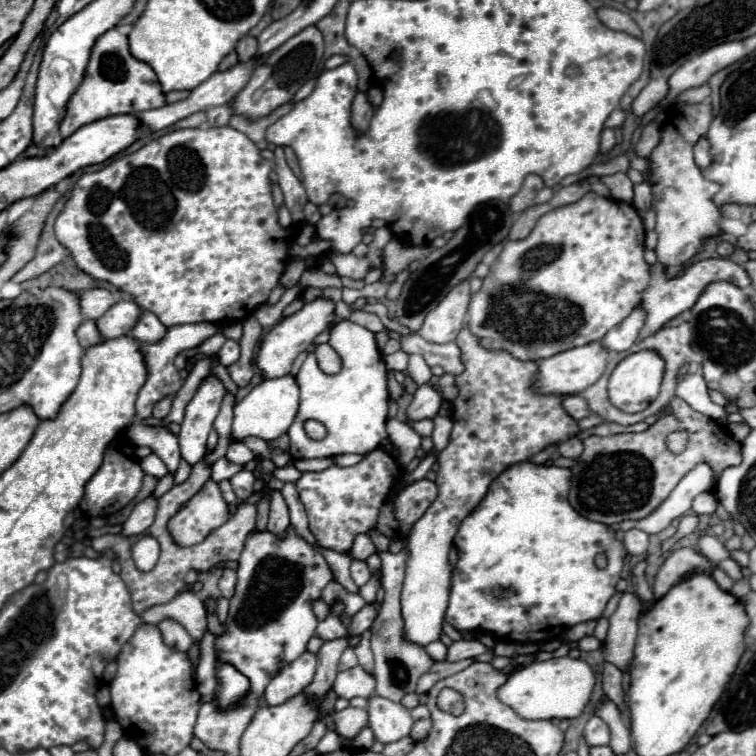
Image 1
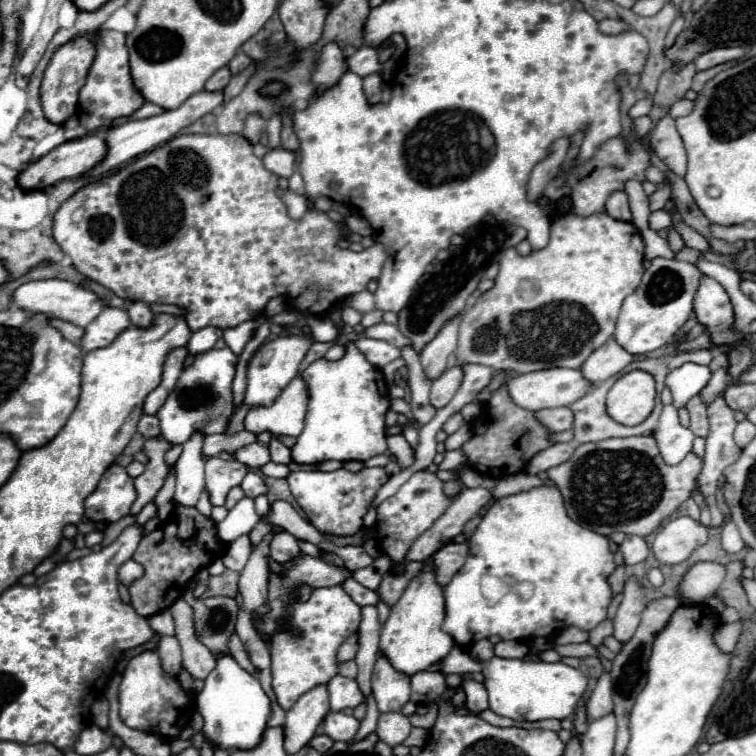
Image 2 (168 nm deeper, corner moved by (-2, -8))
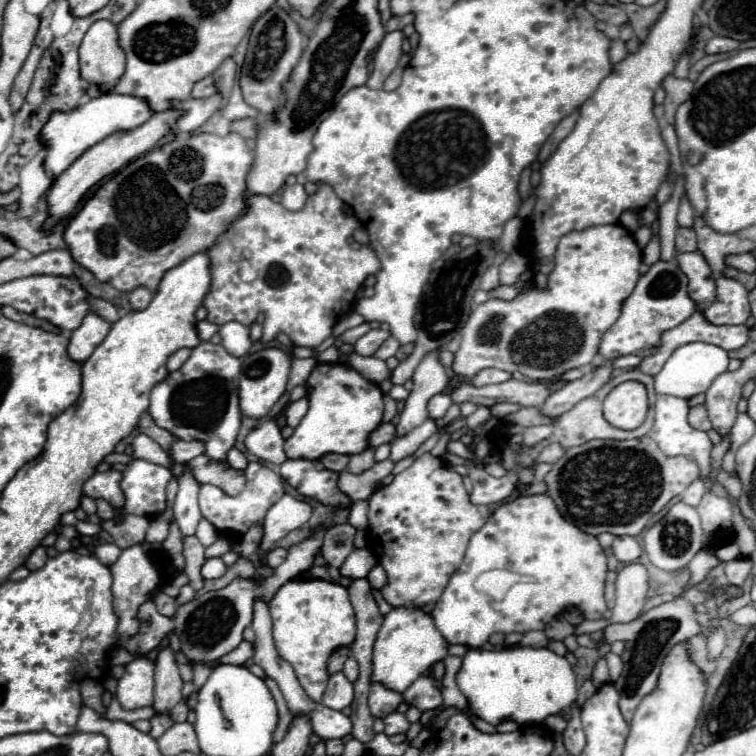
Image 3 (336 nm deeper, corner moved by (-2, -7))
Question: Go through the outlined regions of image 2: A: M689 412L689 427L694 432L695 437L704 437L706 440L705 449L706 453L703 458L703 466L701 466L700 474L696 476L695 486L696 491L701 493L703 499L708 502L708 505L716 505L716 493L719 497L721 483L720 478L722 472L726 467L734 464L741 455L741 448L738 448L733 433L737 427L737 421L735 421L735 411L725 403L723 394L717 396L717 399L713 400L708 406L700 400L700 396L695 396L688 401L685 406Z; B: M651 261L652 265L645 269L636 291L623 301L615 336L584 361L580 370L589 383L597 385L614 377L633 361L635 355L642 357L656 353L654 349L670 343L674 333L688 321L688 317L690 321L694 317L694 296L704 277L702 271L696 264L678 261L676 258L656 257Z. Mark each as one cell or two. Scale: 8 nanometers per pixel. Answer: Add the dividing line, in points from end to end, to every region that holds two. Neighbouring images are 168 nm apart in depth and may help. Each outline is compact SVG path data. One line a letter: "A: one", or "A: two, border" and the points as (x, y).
A: two, border (707, 406), (706, 414), (709, 429), (706, 437)
B: two, border (614, 336), (621, 346), (634, 355)

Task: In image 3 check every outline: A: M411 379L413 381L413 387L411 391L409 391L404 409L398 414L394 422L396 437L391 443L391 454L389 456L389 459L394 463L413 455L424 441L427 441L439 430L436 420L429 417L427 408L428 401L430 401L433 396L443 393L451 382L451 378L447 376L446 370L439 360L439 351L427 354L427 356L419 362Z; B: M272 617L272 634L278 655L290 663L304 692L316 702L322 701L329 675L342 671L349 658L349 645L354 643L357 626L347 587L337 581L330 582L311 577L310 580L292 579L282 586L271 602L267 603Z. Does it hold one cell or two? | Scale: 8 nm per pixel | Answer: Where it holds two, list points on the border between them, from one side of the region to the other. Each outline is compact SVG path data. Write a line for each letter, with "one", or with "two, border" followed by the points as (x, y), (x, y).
A: two, border (428, 416), (422, 423), (407, 433), (396, 437)
B: two, border (348, 647), (339, 646), (329, 656), (326, 663), (326, 671), (329, 674)

